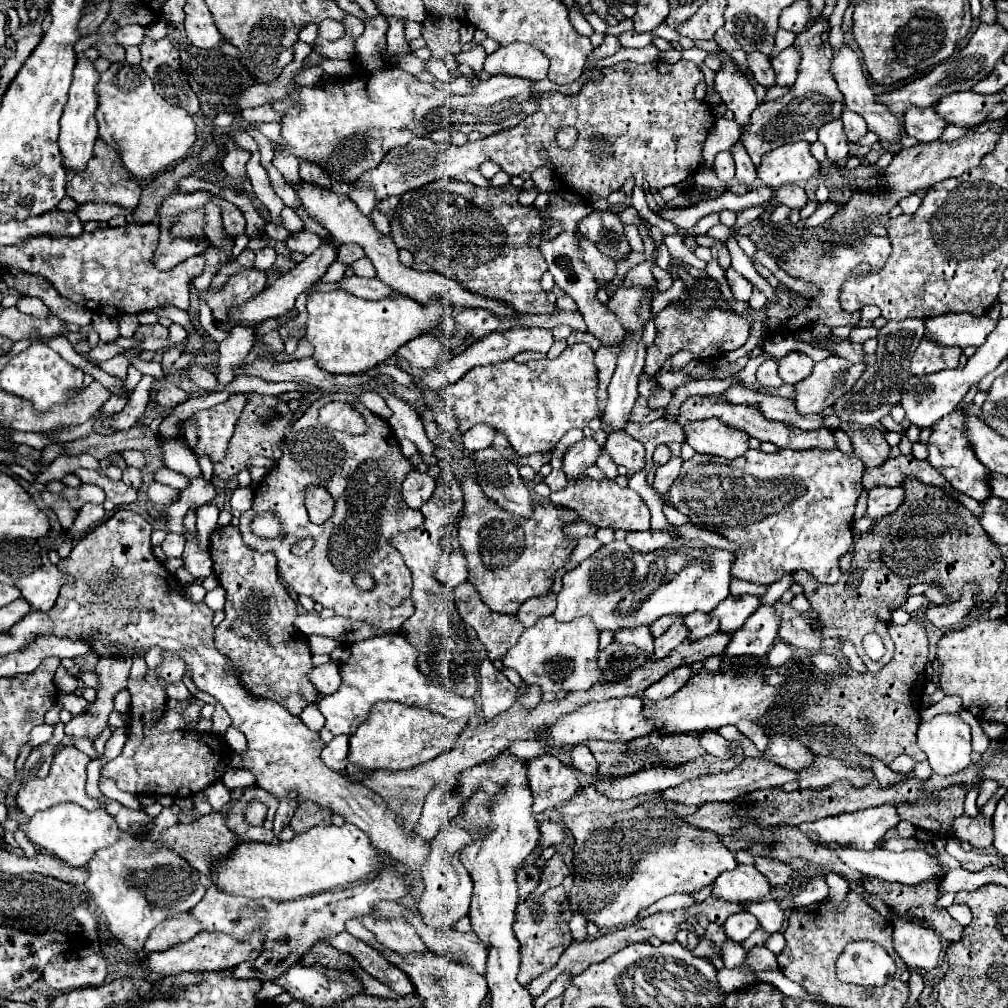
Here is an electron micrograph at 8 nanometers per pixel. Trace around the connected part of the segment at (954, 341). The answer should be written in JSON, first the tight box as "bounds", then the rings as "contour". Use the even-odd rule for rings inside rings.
{"bounds":[924,314,996,348],"contour":[[[942,314],[934,318],[926,318],[924,322],[924,336],[936,344],[968,348],[968,346],[982,346],[986,336],[996,328],[986,316],[972,316],[972,314]]]}

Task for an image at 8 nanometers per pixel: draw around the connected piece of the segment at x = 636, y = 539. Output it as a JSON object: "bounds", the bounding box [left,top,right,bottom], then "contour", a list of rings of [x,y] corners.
{"bounds":[626,530,672,552],"contour":[[[646,530],[646,532],[628,532],[626,534],[626,544],[634,550],[634,552],[654,552],[664,548],[666,544],[670,544],[672,538],[664,532],[658,530]]]}

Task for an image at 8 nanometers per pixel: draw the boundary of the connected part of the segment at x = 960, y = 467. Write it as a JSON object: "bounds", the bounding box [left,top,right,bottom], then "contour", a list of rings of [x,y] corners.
{"bounds":[928,414,990,502],"contour":[[[948,414],[944,418],[940,419],[934,426],[932,426],[932,436],[928,440],[928,462],[956,488],[960,490],[962,494],[978,500],[978,502],[984,502],[990,494],[990,488],[986,484],[986,474],[988,474],[988,468],[984,468],[972,448],[970,448],[970,442],[966,440],[966,432],[964,432],[964,416],[962,414]]]}

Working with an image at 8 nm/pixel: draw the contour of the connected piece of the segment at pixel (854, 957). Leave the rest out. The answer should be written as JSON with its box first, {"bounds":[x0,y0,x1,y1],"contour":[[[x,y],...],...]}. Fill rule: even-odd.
{"bounds":[836,942,896,986],"contour":[[[852,942],[836,962],[836,974],[842,982],[880,986],[892,978],[896,970],[894,960],[884,948],[872,942]]]}

